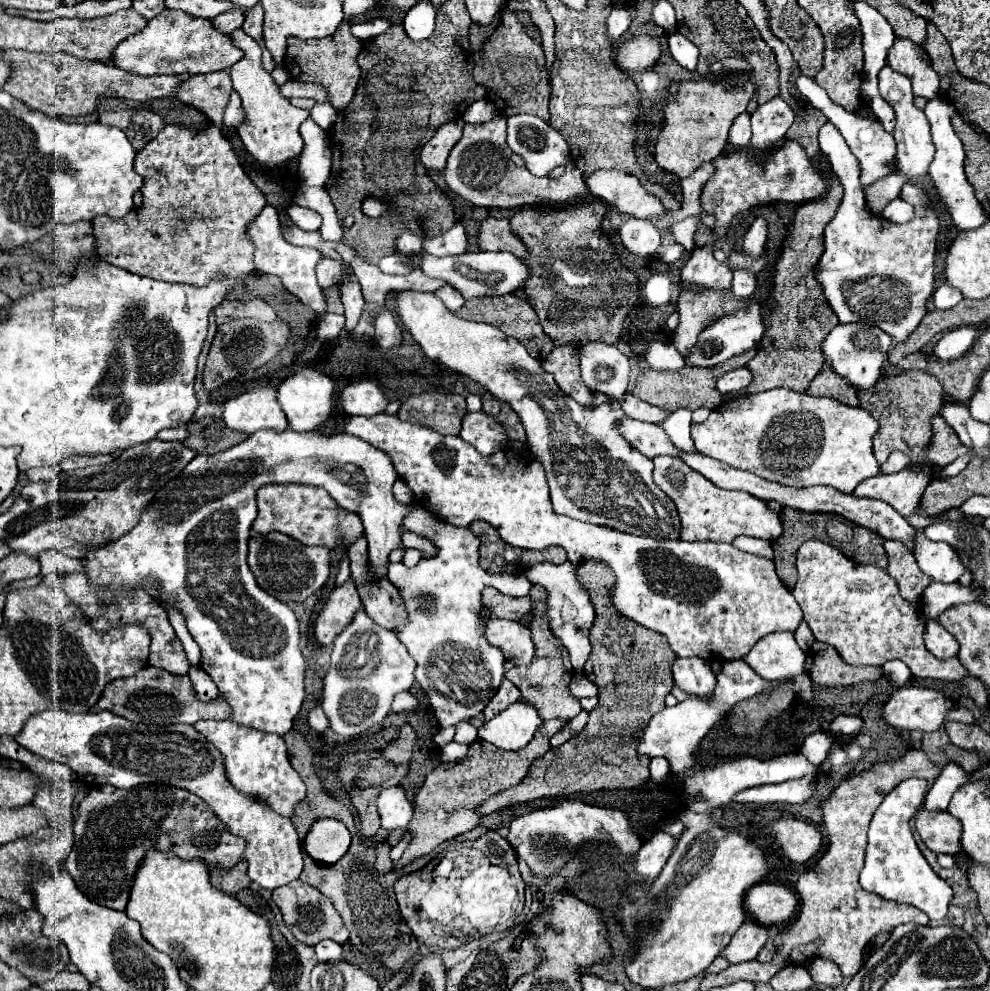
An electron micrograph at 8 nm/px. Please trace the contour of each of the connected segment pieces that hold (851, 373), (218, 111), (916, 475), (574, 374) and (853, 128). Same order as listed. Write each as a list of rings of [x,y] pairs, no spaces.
[[[860,323],[850,325],[836,325],[828,337],[822,341],[822,353],[830,361],[830,367],[848,379],[858,389],[872,389],[872,385],[882,377],[882,365],[884,365],[884,353],[888,353],[892,345],[892,337],[886,335],[878,327],[864,327]]]
[[[216,71],[208,75],[194,75],[176,87],[176,99],[184,105],[204,113],[210,123],[222,125],[224,111],[230,103],[232,81],[228,71]]]
[[[962,455],[962,457],[958,457],[956,461],[952,461],[952,463],[944,465],[944,467],[940,467],[940,471],[934,469],[934,467],[930,467],[930,465],[926,465],[926,467],[924,467],[924,465],[908,465],[906,469],[902,469],[900,473],[894,473],[894,475],[880,473],[880,475],[870,477],[870,479],[866,479],[864,483],[860,483],[860,487],[856,487],[856,491],[854,491],[854,495],[886,501],[886,503],[892,505],[912,527],[924,529],[924,527],[933,524],[934,521],[933,517],[920,517],[920,515],[916,515],[916,503],[920,501],[920,495],[924,493],[924,489],[926,489],[934,479],[938,479],[938,477],[950,477],[950,475],[960,473],[960,471],[968,465],[968,461],[970,461],[970,455]]]
[[[564,343],[554,347],[548,357],[542,363],[544,371],[552,373],[558,387],[568,393],[572,399],[576,399],[580,405],[592,403],[592,393],[582,381],[580,375],[580,361],[578,361],[578,349],[572,343]]]
[[[800,75],[796,79],[796,89],[800,91],[802,97],[806,97],[810,101],[812,107],[820,109],[828,117],[828,121],[842,133],[842,137],[846,139],[848,147],[852,149],[852,153],[860,161],[860,167],[862,167],[862,187],[874,183],[876,179],[880,179],[880,177],[884,177],[884,175],[888,175],[892,171],[890,163],[894,161],[894,155],[896,155],[896,143],[894,143],[894,137],[884,131],[882,123],[876,117],[866,117],[866,115],[850,113],[844,107],[836,105],[834,101],[830,101],[830,97],[826,95],[826,91],[822,87],[818,87],[814,83],[814,79],[810,79],[810,77]]]

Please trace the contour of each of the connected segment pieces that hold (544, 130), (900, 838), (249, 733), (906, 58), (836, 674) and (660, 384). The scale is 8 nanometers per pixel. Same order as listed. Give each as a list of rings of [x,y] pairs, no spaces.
[[[520,113],[520,115],[508,117],[508,137],[506,137],[506,141],[508,141],[508,147],[526,161],[528,171],[538,175],[538,177],[544,177],[554,167],[566,165],[570,161],[570,149],[568,149],[566,139],[562,137],[562,133],[556,131],[554,127],[550,127],[546,121],[542,121],[536,115]]]
[[[906,779],[884,797],[868,829],[866,863],[860,873],[860,885],[862,889],[874,895],[880,895],[882,899],[916,905],[930,919],[944,919],[950,899],[952,899],[952,889],[946,881],[942,881],[932,871],[932,867],[920,853],[910,831],[910,819],[918,811],[918,807],[924,805],[926,789],[928,789],[926,781]]]
[[[232,719],[198,721],[194,727],[224,755],[228,779],[236,789],[244,793],[252,793],[258,799],[262,799],[266,805],[276,809],[276,813],[292,817],[294,809],[306,797],[306,785],[302,783],[302,777],[290,767],[287,746],[282,737],[274,733],[262,733],[250,727],[244,727]]]
[[[896,37],[888,51],[888,65],[912,81],[914,95],[934,99],[938,95],[940,79],[932,69],[926,51],[912,39]]]
[[[814,641],[806,659],[806,673],[812,677],[814,683],[830,687],[854,685],[860,681],[878,681],[882,677],[882,667],[848,665],[834,647]]]
[[[756,349],[746,351],[742,355],[736,355],[716,367],[684,367],[680,371],[646,371],[644,379],[640,383],[636,383],[636,387],[632,389],[632,393],[656,407],[668,409],[668,411],[676,411],[678,407],[690,407],[692,411],[698,407],[708,407],[708,409],[716,409],[720,405],[720,393],[716,391],[716,379],[724,373],[728,373],[730,369],[738,369],[744,367],[752,357],[756,355]]]

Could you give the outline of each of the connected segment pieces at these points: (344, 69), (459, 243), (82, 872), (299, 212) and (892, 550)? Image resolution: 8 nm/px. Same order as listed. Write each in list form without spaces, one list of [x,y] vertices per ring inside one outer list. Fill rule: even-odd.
[[[344,21],[336,29],[336,35],[330,37],[322,37],[322,39],[288,37],[288,53],[284,57],[284,69],[288,71],[290,79],[314,81],[324,85],[332,97],[332,105],[336,109],[344,109],[352,101],[352,95],[360,79],[360,67],[356,63],[360,51],[362,51],[362,43],[350,33],[350,23]]]
[[[456,223],[444,235],[422,241],[422,253],[434,255],[434,257],[452,257],[464,251],[466,251],[466,233],[460,223]]]
[[[100,785],[90,789],[86,799],[78,807],[78,819],[74,821],[74,847],[66,857],[66,869],[76,881],[78,889],[92,901],[106,905],[110,909],[126,909],[136,863],[144,857],[146,851],[172,851],[180,859],[202,859],[210,869],[212,867],[232,867],[236,865],[246,849],[246,841],[238,835],[232,835],[228,827],[216,817],[216,813],[194,793],[178,787],[156,787],[156,785],[138,785],[134,789],[116,789],[112,785]]]
[[[292,205],[288,209],[288,217],[292,219],[294,225],[298,225],[304,231],[314,231],[322,223],[322,219],[320,219],[320,215],[316,215],[316,211],[310,211],[310,209],[304,209],[298,205]]]
[[[888,539],[884,543],[886,555],[888,555],[888,575],[892,575],[900,587],[900,595],[914,607],[920,607],[924,589],[930,585],[932,579],[928,579],[918,567],[916,559],[910,553],[910,549],[902,541],[892,541]]]

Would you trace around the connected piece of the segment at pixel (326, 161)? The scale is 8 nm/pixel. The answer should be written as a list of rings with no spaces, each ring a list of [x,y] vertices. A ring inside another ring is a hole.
[[[306,119],[300,125],[304,149],[298,157],[298,177],[302,185],[324,185],[330,177],[330,147],[328,137],[314,119]]]

